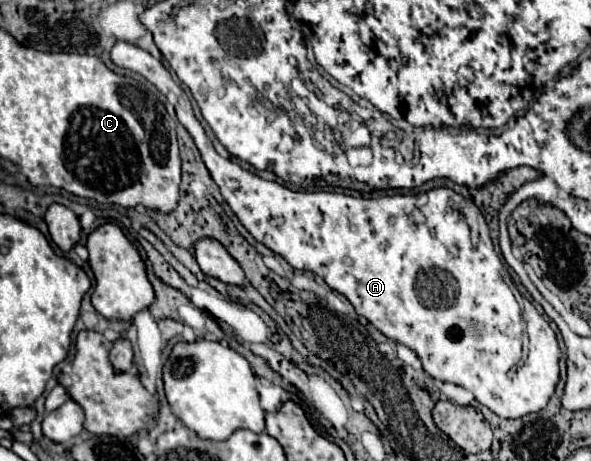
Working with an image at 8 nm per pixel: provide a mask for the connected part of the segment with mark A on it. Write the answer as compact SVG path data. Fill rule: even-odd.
M117 41L113 45L111 61L117 67L143 75L161 93L165 93L168 101L175 103L177 119L193 137L201 159L211 173L211 179L255 241L281 255L293 269L311 271L323 277L331 289L345 295L355 311L373 327L377 327L387 339L393 339L415 351L423 363L423 369L433 379L465 387L495 415L503 419L519 419L545 409L555 385L559 383L561 349L557 337L549 327L548 320L535 311L532 302L519 295L509 271L493 249L487 223L471 199L465 199L447 187L431 189L421 199L415 199L415 195L383 195L363 199L329 191L291 191L279 183L265 181L249 171L243 171L229 159L219 157L203 127L195 119L189 97L171 79L161 61L127 41ZM415 205L425 215L423 225L417 225L409 219Z

